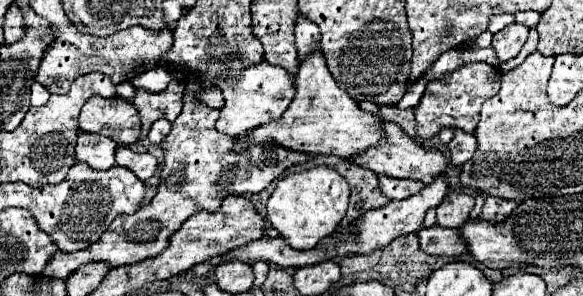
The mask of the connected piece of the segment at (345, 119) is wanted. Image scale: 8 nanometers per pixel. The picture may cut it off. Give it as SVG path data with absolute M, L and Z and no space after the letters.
M313 51L305 61L301 61L299 73L297 73L297 93L287 107L287 111L271 123L259 125L247 133L241 133L235 139L233 151L241 153L243 147L249 145L267 145L275 143L291 151L309 153L309 155L337 155L337 157L349 157L353 153L361 153L367 147L373 147L379 143L381 127L379 117L365 113L343 89L337 87L333 81L323 53Z

